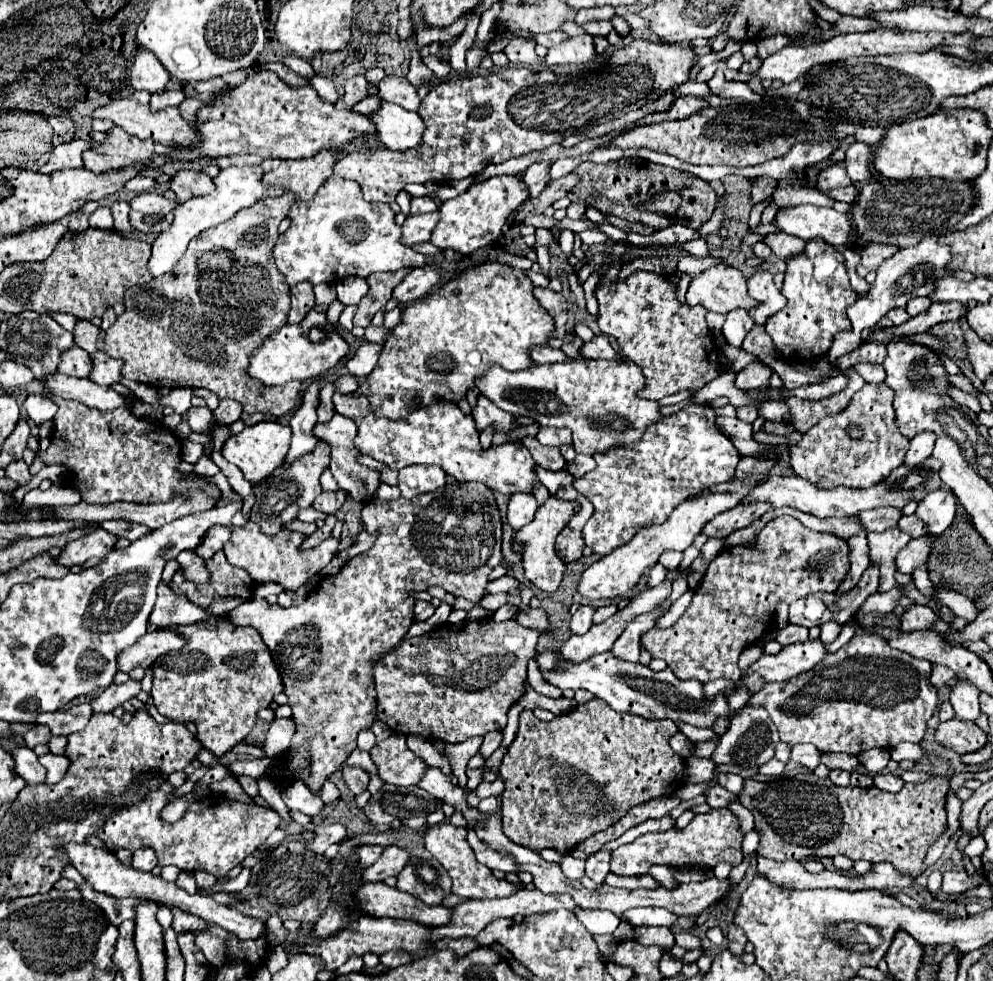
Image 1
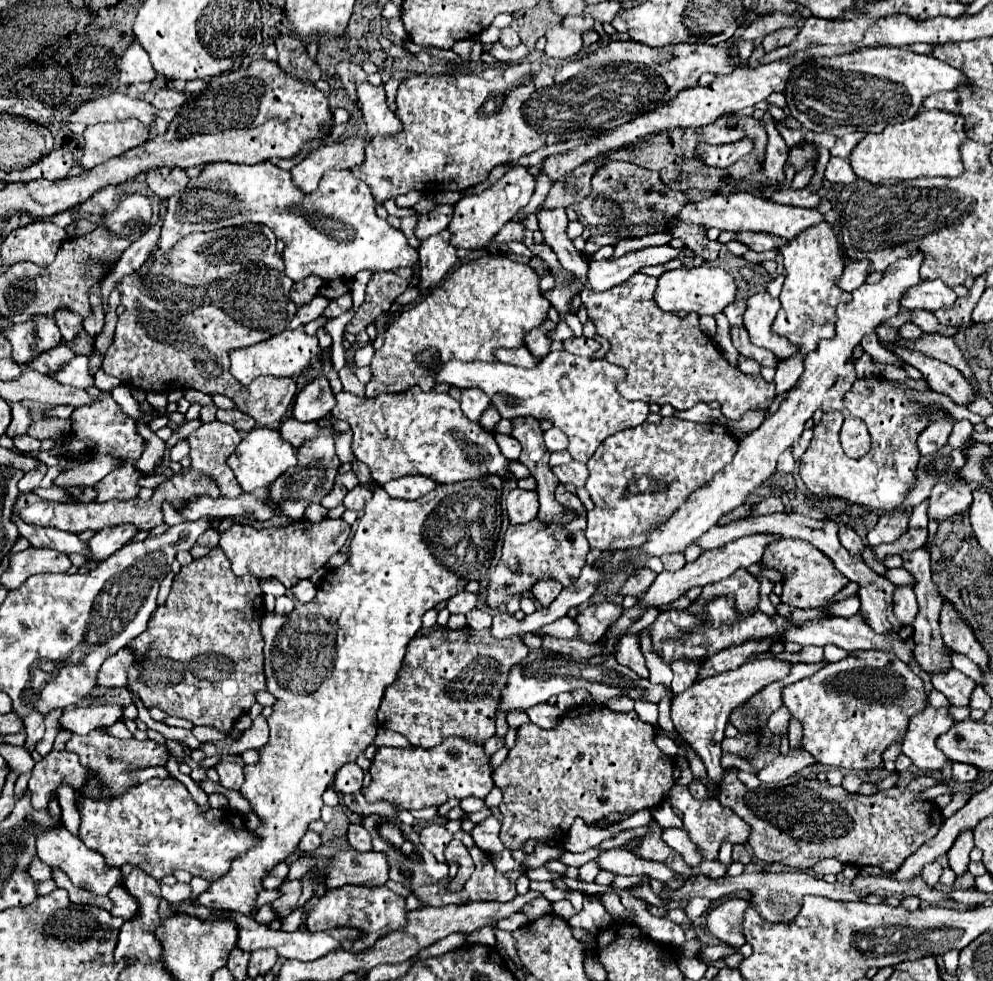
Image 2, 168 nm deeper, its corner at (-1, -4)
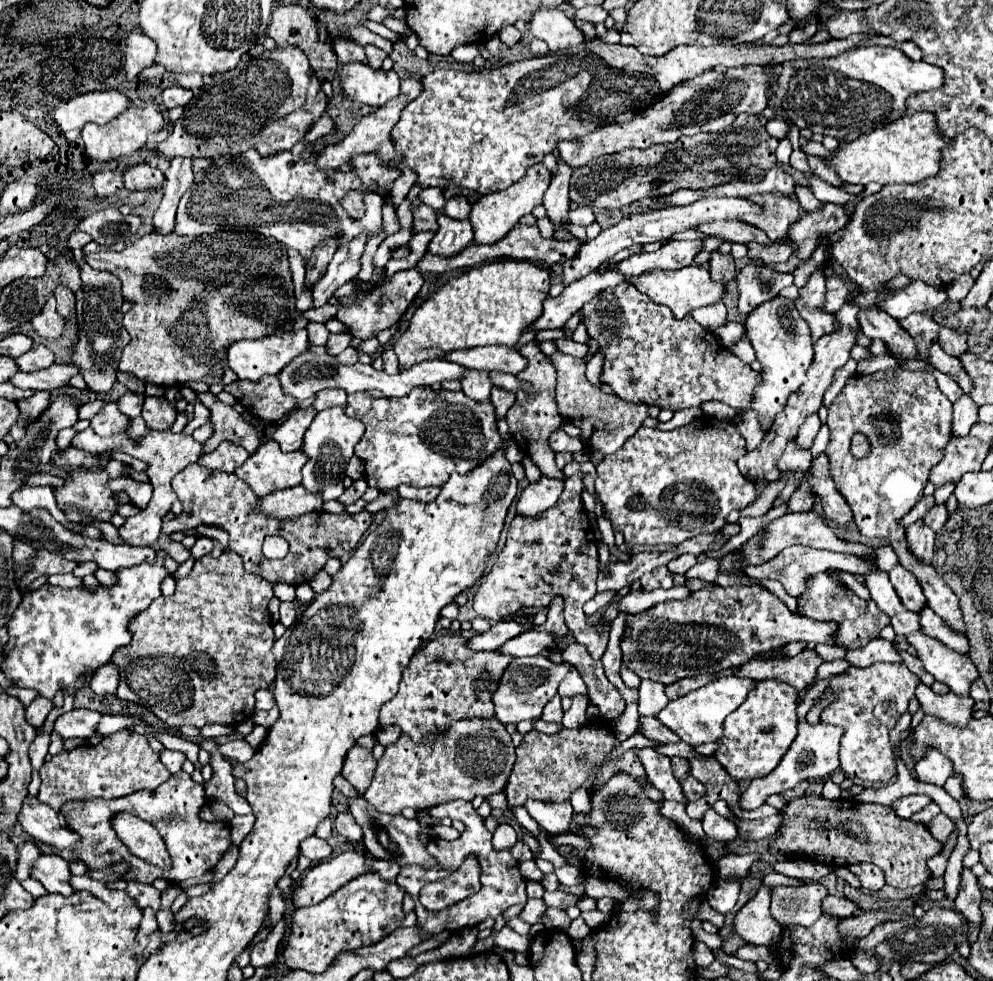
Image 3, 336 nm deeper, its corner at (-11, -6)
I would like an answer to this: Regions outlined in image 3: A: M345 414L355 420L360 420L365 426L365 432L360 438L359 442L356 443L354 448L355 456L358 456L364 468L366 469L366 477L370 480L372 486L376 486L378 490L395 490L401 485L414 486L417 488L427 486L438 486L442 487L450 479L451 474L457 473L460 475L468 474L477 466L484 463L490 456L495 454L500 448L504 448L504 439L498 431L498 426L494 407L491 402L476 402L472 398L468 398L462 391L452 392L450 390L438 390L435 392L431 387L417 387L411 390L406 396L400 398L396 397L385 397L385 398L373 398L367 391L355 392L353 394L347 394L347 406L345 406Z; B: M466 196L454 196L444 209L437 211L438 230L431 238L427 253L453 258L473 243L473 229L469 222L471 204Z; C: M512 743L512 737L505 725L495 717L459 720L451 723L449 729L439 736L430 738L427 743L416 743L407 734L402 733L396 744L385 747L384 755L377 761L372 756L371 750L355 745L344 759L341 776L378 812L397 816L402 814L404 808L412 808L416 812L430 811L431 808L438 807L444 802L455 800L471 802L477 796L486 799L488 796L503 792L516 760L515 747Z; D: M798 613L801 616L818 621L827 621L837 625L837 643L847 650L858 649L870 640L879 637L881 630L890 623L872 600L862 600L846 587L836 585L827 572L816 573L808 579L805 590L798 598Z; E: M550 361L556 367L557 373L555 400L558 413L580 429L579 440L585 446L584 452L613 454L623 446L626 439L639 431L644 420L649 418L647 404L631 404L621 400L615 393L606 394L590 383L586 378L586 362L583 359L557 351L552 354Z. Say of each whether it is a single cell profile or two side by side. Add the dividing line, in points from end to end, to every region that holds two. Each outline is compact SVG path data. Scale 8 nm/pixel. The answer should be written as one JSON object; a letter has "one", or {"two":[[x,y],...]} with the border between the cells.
{"A":"one","B":{"two":[[441,212],[454,219],[468,219]]},"C":{"two":[[377,761],[372,779],[363,794]]},"D":"one","E":"one"}

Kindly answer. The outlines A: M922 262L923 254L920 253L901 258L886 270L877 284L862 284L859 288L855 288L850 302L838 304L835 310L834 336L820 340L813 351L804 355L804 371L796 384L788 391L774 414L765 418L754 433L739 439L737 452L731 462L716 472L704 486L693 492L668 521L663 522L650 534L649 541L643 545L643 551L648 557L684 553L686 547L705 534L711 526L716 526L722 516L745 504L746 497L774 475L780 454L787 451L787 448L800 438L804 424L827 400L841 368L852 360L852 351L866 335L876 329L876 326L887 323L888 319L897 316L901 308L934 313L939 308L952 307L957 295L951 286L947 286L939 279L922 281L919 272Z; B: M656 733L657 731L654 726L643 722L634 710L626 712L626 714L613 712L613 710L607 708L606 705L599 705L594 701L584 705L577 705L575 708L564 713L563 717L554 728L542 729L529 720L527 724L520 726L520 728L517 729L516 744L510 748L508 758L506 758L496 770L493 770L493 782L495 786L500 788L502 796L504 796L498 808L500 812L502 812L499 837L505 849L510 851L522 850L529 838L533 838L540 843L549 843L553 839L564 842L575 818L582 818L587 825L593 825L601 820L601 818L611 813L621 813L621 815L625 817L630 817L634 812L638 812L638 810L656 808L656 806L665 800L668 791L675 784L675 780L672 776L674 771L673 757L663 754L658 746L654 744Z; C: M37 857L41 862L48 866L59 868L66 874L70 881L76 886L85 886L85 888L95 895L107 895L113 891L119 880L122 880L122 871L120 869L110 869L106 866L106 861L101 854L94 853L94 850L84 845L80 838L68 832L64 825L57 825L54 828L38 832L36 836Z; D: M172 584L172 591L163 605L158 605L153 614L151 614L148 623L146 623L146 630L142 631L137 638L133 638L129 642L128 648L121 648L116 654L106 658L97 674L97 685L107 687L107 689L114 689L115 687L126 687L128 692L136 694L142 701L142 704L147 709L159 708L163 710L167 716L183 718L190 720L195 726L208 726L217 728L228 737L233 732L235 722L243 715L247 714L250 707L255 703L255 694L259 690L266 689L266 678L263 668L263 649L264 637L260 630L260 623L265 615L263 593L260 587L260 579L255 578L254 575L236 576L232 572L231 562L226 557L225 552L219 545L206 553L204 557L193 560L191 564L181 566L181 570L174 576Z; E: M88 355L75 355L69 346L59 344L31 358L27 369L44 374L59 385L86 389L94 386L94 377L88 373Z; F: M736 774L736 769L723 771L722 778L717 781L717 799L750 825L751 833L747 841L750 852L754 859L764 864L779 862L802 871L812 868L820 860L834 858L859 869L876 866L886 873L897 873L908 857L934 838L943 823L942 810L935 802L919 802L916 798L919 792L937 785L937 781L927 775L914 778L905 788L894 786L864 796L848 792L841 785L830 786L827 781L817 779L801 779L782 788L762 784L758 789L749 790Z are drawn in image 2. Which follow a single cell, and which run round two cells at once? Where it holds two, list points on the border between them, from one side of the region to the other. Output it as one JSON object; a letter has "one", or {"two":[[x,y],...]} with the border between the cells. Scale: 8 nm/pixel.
{"A":{"two":[[922,281],[912,285],[901,296],[898,303],[901,307]]},"B":"one","C":"one","D":{"two":[[128,648],[133,654],[134,661],[126,669],[126,686]]},"E":{"two":[[74,354],[57,370],[53,370],[47,375]]},"F":"one"}

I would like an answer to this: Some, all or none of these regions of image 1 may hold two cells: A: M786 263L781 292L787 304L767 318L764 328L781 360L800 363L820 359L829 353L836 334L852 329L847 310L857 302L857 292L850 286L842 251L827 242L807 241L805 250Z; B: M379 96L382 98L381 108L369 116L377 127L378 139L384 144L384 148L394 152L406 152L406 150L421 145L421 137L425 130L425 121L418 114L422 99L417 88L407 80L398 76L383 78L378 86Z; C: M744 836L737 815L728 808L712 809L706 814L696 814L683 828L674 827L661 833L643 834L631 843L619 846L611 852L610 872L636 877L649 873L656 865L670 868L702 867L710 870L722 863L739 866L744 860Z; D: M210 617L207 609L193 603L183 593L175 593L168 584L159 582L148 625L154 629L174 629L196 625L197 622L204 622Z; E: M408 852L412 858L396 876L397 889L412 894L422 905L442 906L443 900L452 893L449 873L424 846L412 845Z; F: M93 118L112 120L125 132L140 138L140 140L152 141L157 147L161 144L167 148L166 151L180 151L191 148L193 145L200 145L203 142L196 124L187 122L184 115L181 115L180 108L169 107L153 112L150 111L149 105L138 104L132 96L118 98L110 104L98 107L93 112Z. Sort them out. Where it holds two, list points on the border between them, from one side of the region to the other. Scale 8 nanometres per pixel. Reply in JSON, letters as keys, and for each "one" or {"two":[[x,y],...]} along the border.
{"A":"one","B":{"two":[[382,101],[397,103],[406,109],[417,111]]},"C":"one","D":"one","E":"one","F":"one"}

